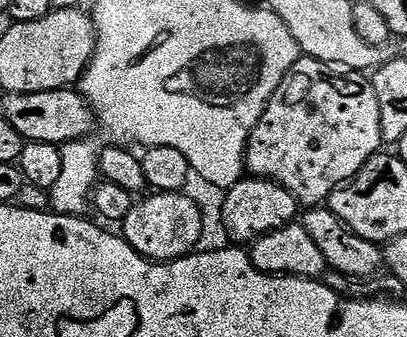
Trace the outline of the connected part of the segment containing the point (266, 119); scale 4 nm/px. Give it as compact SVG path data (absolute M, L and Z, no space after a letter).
M301 56L274 91L262 119L258 119L244 152L244 164L251 176L265 177L286 187L301 206L320 207L335 189L355 177L375 153L381 152L384 144L378 95L374 95L371 80L361 70Z

